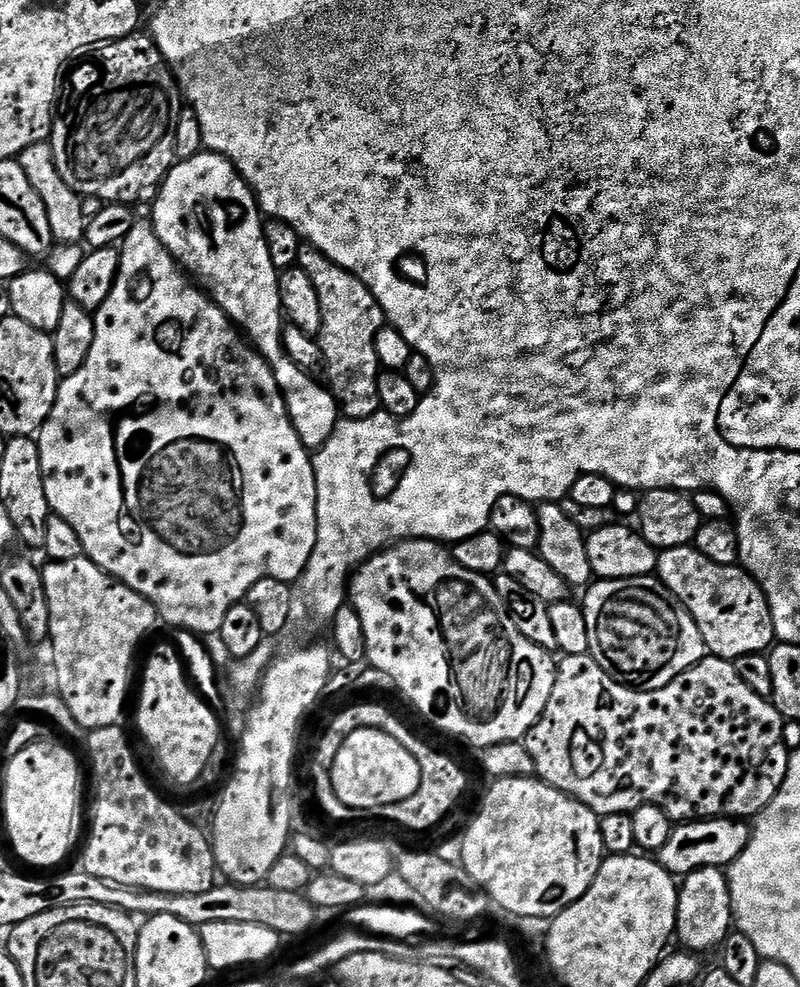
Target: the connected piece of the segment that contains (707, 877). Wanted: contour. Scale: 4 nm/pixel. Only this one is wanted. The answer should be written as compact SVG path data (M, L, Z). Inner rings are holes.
M706 867L683 877L678 888L676 940L685 951L697 954L719 949L731 933L734 921L730 902L728 877L723 869Z

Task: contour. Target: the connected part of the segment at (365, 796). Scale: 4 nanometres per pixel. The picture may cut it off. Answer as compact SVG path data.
M359 728L351 732L340 743L331 760L334 794L338 794L346 806L357 808L361 814L368 814L375 808L391 809L392 805L420 791L420 767L414 754L410 754L402 742L390 738L390 734L382 734L373 728Z

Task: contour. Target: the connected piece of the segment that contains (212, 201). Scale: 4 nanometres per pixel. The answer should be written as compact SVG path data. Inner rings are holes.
M202 150L194 158L173 164L168 177L155 193L152 206L150 223L162 246L166 246L168 253L185 273L193 277L196 275L201 280L199 283L203 291L210 294L210 299L218 307L225 310L240 308L239 323L244 323L248 328L278 330L285 325L284 307L280 301L280 272L274 262L270 262L270 246L266 246L264 233L265 217L260 211L256 195L228 159L218 152Z

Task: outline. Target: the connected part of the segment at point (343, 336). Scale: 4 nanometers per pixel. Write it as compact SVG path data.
M301 243L298 267L306 270L310 282L314 282L318 303L322 305L322 326L318 339L324 355L323 371L328 372L327 387L347 419L373 419L381 411L378 378L382 369L378 354L374 354L374 338L378 338L378 330L386 327L382 306L358 277L326 258L326 254L310 244Z

